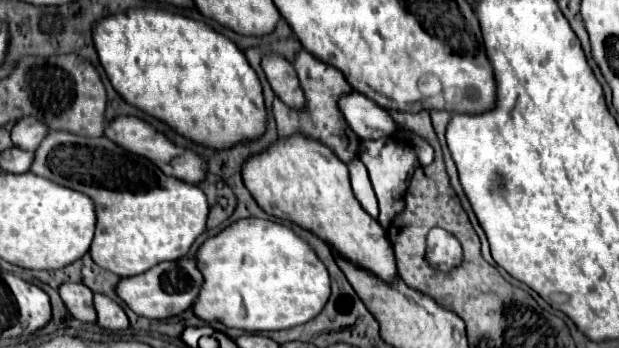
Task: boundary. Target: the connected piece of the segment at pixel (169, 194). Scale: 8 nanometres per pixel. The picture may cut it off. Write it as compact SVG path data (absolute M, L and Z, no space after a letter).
M48 132L44 142L36 148L34 154L36 158L32 162L30 170L32 174L68 186L92 198L96 206L96 234L90 246L90 256L100 268L112 274L120 274L120 278L142 274L164 260L182 258L190 250L192 242L206 228L208 202L204 192L196 184L166 176L152 162L148 162L142 156L126 152L118 144L110 142L106 136L82 138L70 132Z

